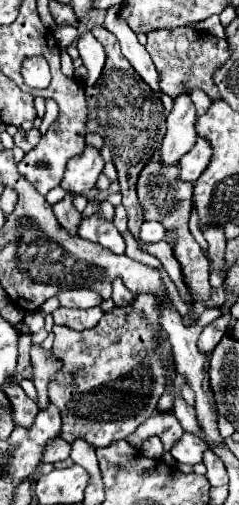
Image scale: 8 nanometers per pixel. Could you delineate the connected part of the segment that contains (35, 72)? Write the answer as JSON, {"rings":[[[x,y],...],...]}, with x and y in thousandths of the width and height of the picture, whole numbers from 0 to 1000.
{"rings":[[[113,113],[113,117],[96,117],[88,149],[96,149],[96,160],[121,172],[188,176],[213,164],[213,145],[205,145],[197,121],[180,113]]]}

